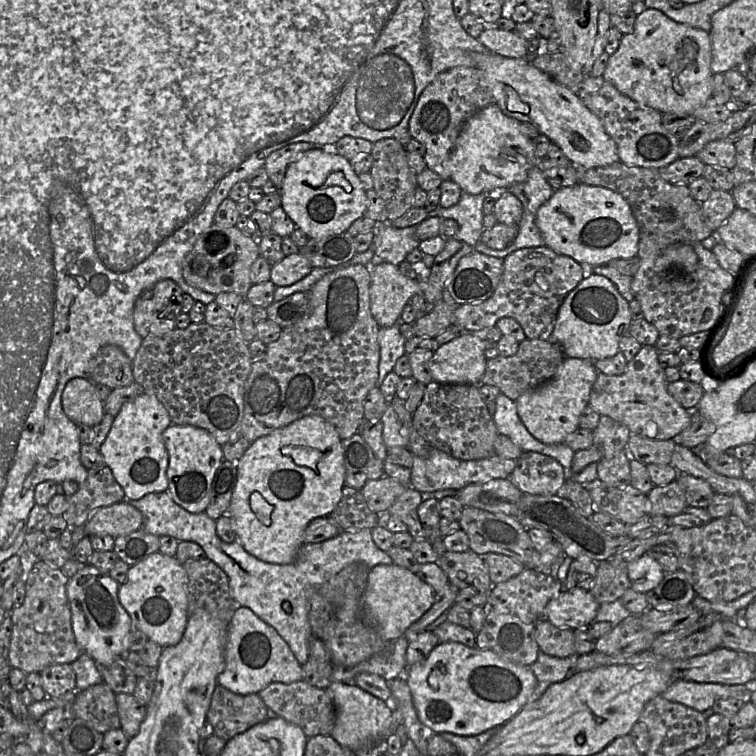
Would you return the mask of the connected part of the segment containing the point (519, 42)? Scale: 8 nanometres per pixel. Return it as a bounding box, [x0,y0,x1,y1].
[477,25,527,58]

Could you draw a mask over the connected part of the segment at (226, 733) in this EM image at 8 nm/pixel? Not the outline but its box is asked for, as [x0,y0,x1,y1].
[207,684,268,741]

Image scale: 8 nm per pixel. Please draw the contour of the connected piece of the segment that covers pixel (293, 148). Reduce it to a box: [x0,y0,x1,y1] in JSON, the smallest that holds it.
[264,142,337,190]

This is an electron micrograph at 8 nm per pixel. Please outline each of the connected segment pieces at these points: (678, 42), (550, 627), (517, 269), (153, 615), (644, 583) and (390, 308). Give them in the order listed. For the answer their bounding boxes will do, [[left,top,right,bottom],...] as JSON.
[[602,8,714,115],[534,617,578,658],[453,246,584,340],[118,551,188,648],[627,553,665,593],[365,261,444,328]]

